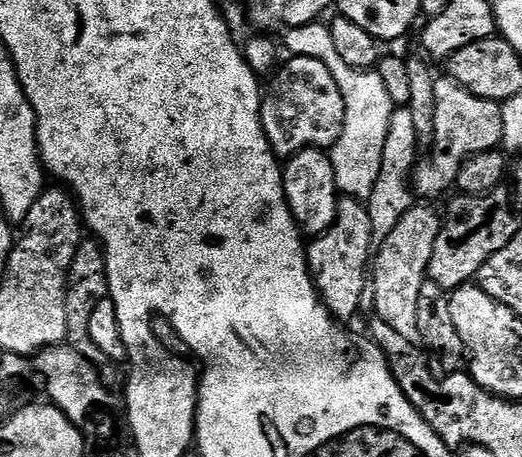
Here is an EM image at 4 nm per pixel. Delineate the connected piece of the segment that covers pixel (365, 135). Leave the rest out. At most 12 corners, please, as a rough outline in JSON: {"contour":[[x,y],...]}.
{"contour":[[324,21],[290,26],[290,55],[331,68],[345,101],[335,184],[367,200],[395,109],[376,69],[356,70]]}

